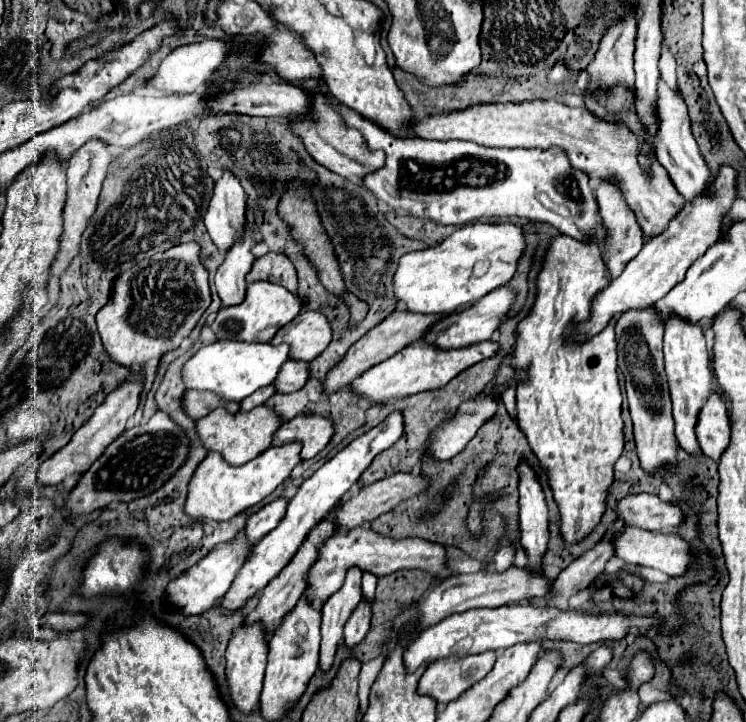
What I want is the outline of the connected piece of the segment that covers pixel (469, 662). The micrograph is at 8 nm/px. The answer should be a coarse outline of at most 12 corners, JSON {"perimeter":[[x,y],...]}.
{"perimeter":[[496,652],[440,660],[418,692],[452,702],[492,670]]}

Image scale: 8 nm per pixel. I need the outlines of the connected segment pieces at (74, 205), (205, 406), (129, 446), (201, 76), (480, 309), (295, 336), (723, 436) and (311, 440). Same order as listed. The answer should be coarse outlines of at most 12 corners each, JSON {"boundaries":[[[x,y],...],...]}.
{"boundaries":[[[90,140],[70,160],[64,234],[48,280],[50,304],[58,278],[78,254],[96,212],[112,154]],[[188,390],[184,410],[200,420],[218,406],[236,414],[240,404],[228,404],[214,392]],[[166,412],[122,432],[66,502],[90,514],[156,492],[188,460]],[[222,40],[176,48],[150,88],[202,92],[228,56]],[[510,286],[434,324],[424,340],[442,350],[496,336],[514,306]],[[300,312],[272,344],[312,362],[332,342],[328,318]],[[716,392],[700,412],[702,452],[720,462],[730,440],[730,414]],[[310,412],[288,420],[272,444],[302,442],[308,460],[326,448],[334,428],[330,418]]]}

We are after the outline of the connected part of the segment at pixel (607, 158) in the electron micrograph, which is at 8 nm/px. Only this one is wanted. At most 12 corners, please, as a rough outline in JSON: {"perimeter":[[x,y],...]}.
{"perimeter":[[556,100],[476,104],[412,126],[426,140],[562,148],[624,190],[644,236],[684,208],[668,172],[644,176],[638,136]]}

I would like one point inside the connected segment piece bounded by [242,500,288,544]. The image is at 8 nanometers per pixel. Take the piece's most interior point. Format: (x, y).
(260, 523)

